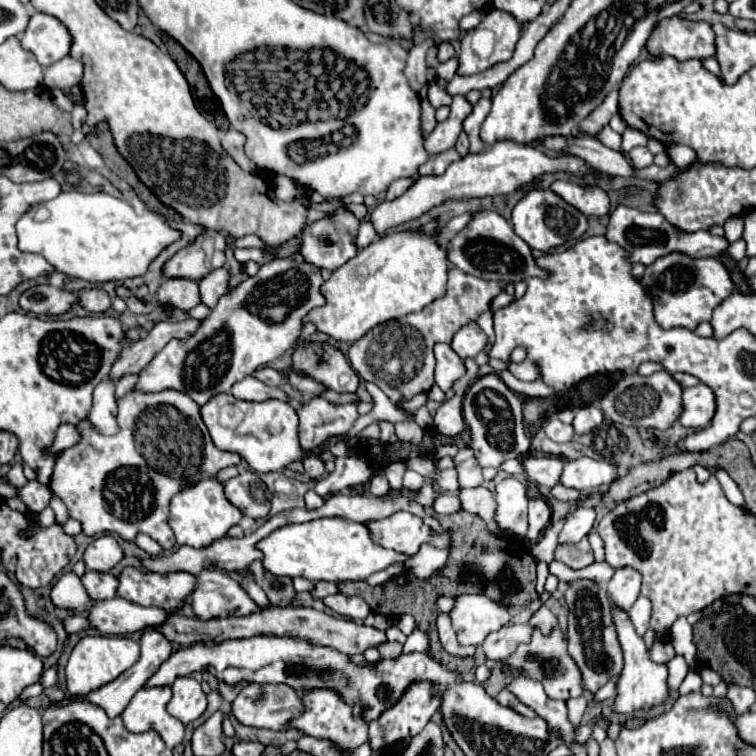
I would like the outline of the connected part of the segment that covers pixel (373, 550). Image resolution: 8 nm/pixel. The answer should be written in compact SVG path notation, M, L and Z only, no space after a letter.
M342 517L280 527L262 539L258 549L264 553L262 563L272 575L306 577L312 581L364 581L372 573L408 559L406 553L396 553L394 549L376 545L366 523L356 523Z

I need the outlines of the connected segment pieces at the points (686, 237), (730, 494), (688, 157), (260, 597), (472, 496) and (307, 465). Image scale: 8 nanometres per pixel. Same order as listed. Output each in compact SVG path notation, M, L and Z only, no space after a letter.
M618 205L610 213L610 221L606 225L604 237L612 243L618 243L628 253L630 263L644 263L644 265L650 265L658 257L664 257L668 253L684 253L692 259L718 257L728 247L728 241L724 237L716 237L708 231L684 233L684 231L676 229L672 223L668 223L666 217L658 211L656 213L644 213L644 211L638 211L632 207L624 207L624 205Z
M717 469L714 472L715 477L718 479L724 494L727 499L742 508L745 508L745 499L738 489L736 483L730 478L730 476L723 469Z
M668 145L666 149L670 153L672 163L676 163L682 169L686 169L688 165L692 165L696 161L696 153L688 145Z
M246 569L246 573L244 573L240 585L242 585L242 589L244 589L244 591L246 591L246 593L248 593L260 607L268 607L268 605L270 605L266 593L264 593L262 587L256 583L256 579L254 579L254 575L252 575L250 569Z
M474 487L474 489L462 489L460 491L460 501L462 501L462 509L480 515L486 525L488 531L496 537L502 537L502 529L496 525L496 499L492 497L490 491L484 491L484 487Z
M310 457L310 459L304 459L304 471L308 477L312 479L318 479L322 477L322 461L316 459L316 457Z

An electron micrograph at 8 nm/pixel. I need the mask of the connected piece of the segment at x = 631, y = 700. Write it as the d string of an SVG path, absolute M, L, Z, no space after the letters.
M618 609L614 613L614 625L616 625L618 639L620 639L620 645L624 651L624 671L618 681L618 693L616 693L612 709L618 713L634 713L638 709L650 709L650 707L662 705L670 693L668 685L666 685L666 679L668 679L666 665L658 665L658 663L650 661L648 649L646 649L642 637L636 635L636 631L632 629L632 623L624 611Z

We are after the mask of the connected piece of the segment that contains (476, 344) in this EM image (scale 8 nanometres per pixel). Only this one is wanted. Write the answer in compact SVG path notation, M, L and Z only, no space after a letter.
M470 323L466 327L462 327L454 339L452 339L452 349L462 357L476 357L482 349L486 347L486 335L484 331L478 327L478 323Z

